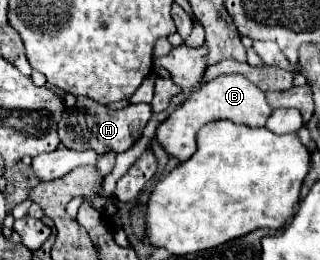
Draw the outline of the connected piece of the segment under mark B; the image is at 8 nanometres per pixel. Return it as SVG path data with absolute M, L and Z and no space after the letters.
M219 75L213 81L203 83L197 91L193 91L191 97L157 127L157 139L171 157L187 161L197 151L197 133L205 123L217 119L231 119L235 123L263 127L271 113L273 107L267 103L265 91L253 85L245 75Z

